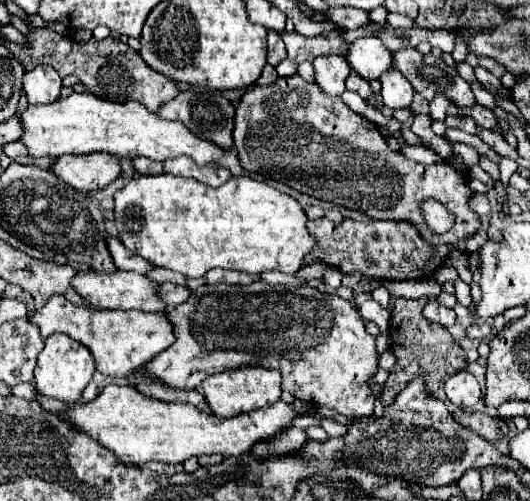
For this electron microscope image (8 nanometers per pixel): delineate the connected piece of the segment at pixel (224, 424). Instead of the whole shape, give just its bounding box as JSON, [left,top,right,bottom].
[68,385,300,465]

